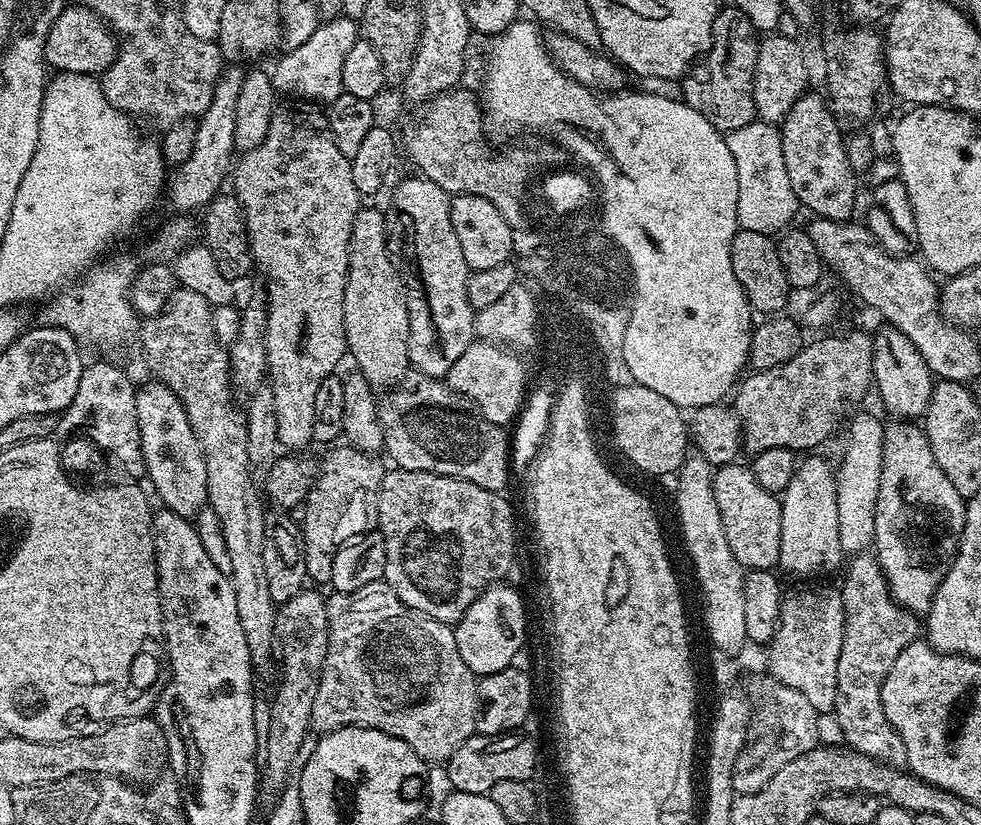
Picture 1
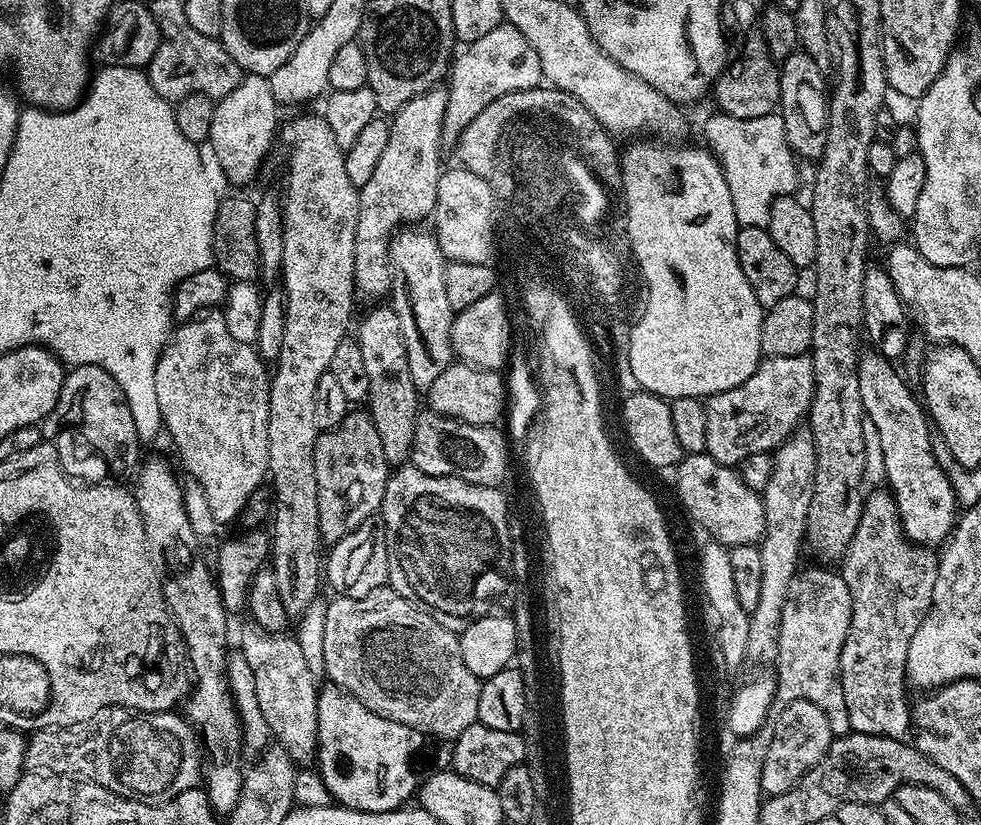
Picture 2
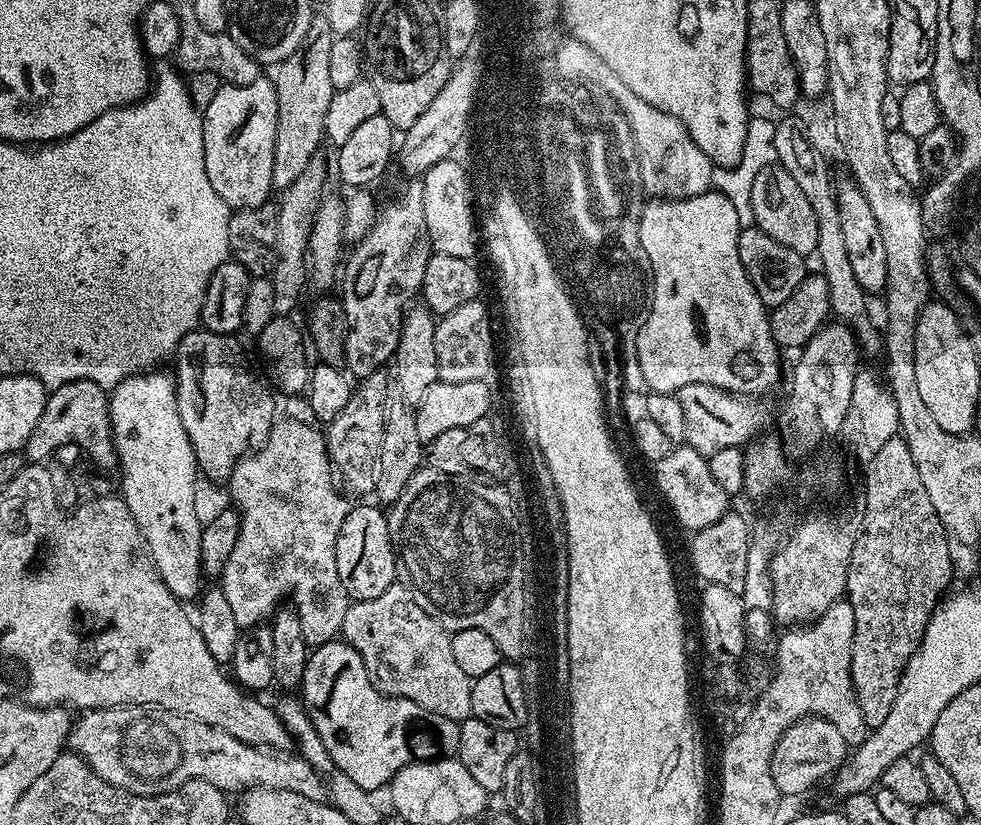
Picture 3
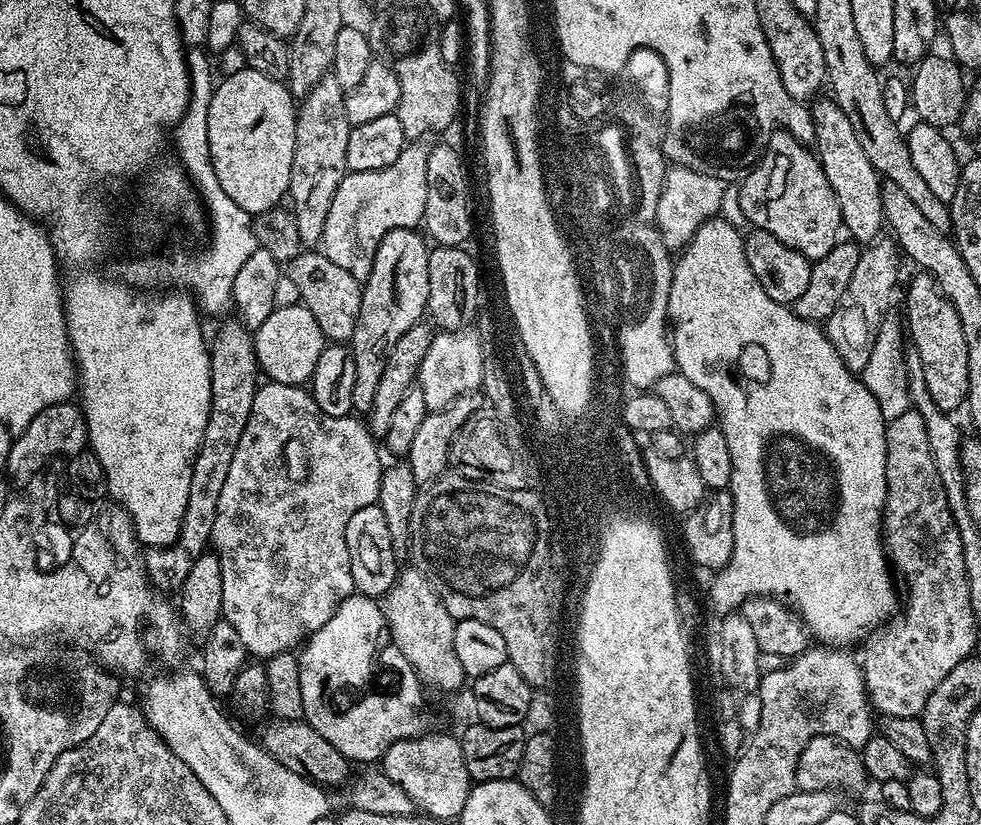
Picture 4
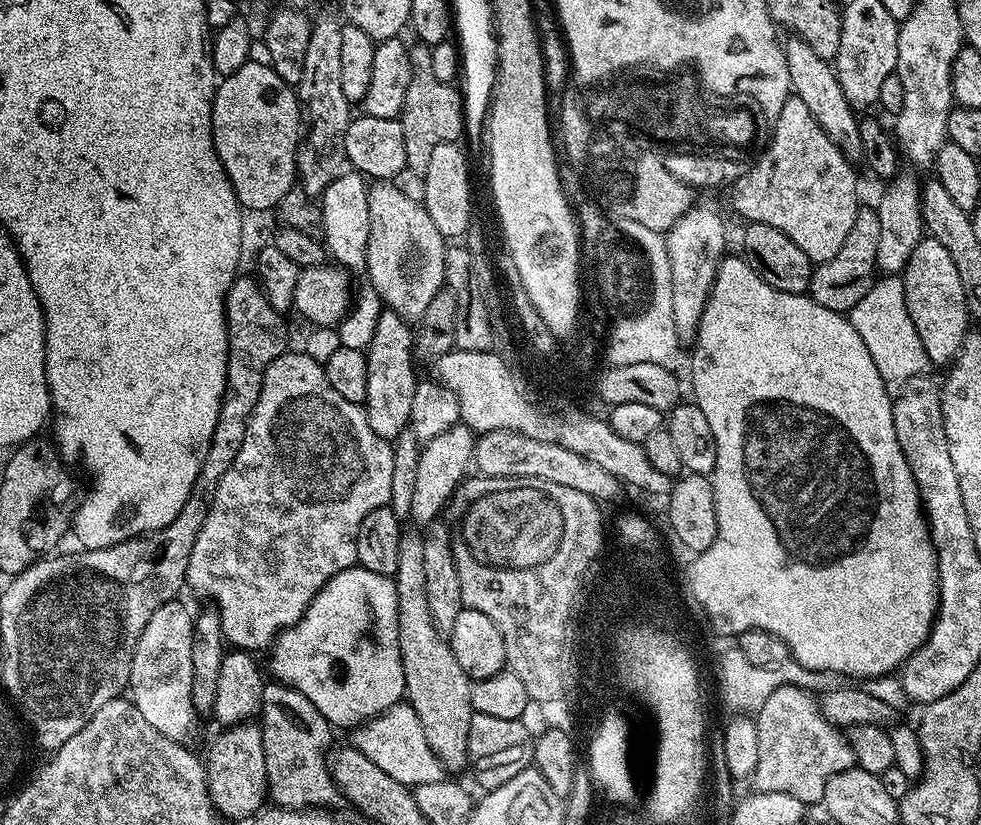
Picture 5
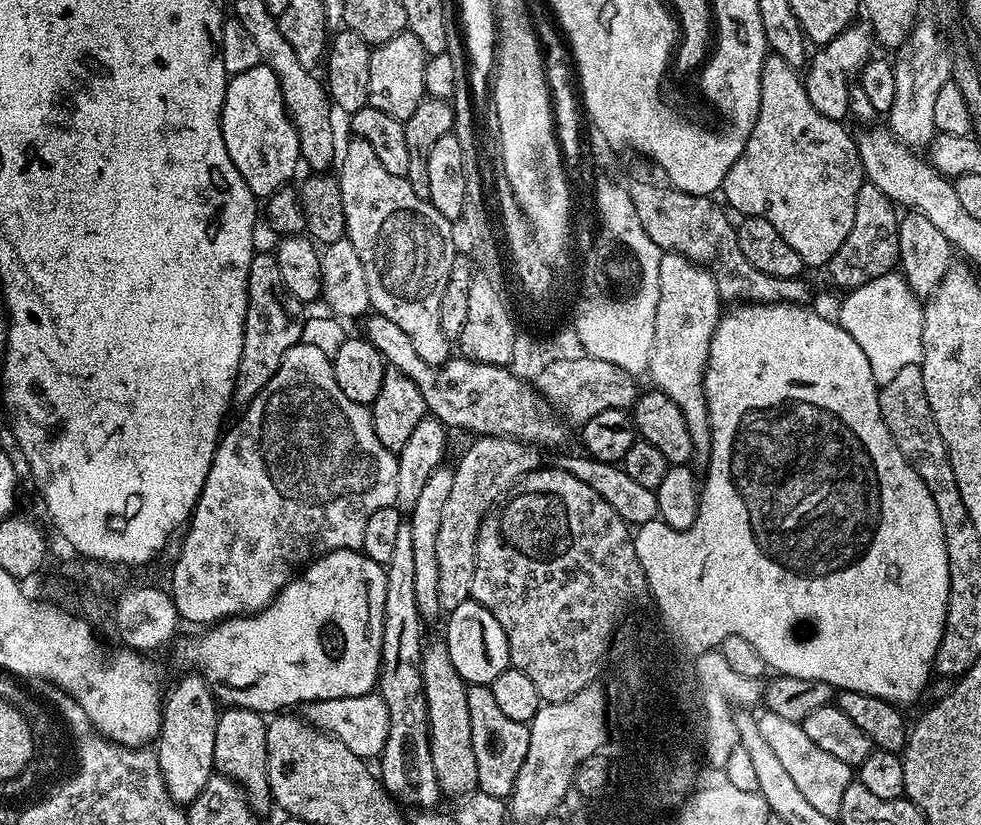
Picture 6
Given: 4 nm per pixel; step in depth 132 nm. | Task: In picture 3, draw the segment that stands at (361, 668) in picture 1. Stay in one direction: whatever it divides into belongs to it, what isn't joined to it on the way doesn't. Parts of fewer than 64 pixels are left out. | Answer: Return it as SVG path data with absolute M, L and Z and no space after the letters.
M403 583L393 584L386 594L378 594L378 598L349 603L342 636L351 648L358 650L366 670L385 696L401 696L410 702L418 702L418 706L451 720L466 720L472 715L473 677L466 675L458 666L450 650L451 635L435 618L426 614L418 602L414 602L411 591Z

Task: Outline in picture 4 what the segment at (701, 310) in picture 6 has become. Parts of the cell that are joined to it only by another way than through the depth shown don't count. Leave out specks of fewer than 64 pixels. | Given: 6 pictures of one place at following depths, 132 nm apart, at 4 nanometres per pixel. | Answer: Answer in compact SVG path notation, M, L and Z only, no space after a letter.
M683 166L669 167L664 175L664 185L658 198L658 210L654 221L654 227L669 250L687 248L696 231L719 213L725 187L725 181L719 175Z

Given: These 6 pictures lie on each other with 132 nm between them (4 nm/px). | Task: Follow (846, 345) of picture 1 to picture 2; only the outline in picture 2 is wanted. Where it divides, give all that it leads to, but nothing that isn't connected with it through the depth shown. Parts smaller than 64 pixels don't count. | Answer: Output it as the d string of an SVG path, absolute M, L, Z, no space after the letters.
M811 355L778 358L770 356L761 359L760 365L738 386L730 390L722 390L718 394L707 397L703 401L706 412L706 452L719 464L739 466L750 454L772 452L780 447L793 432L801 427L812 406L814 386L814 370Z

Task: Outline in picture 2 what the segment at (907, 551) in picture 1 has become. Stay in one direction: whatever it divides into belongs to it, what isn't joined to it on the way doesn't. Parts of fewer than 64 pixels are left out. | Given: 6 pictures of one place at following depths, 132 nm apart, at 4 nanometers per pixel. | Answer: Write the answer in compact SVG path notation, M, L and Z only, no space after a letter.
M875 350L861 355L858 391L862 393L866 419L874 422L874 427L878 429L886 488L898 506L900 525L913 544L940 546L951 537L956 526L956 495L932 449L934 434L930 429L930 417L917 393L915 396L908 388L911 388L909 381L904 379L901 369L893 361Z

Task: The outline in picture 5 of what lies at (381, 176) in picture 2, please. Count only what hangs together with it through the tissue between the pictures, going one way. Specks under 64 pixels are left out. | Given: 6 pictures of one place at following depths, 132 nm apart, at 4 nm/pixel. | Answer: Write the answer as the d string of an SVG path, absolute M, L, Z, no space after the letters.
M384 310L378 318L374 336L366 349L368 365L366 366L366 398L363 410L370 422L370 430L378 438L392 442L401 436L412 423L414 390L418 375L412 369L414 361L414 328L409 321L394 311Z

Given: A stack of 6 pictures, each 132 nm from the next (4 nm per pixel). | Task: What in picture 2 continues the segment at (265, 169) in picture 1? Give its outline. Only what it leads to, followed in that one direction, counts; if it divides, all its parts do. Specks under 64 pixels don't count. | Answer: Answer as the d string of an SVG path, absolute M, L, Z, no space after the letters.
M323 115L316 116L296 116L288 125L281 127L278 132L279 139L292 144L292 149L288 152L288 173L284 176L284 196L282 195L282 207L284 209L284 229L282 230L282 266L280 267L280 276L284 284L282 291L285 302L285 334L282 337L282 348L280 357L274 363L274 375L270 380L270 410L268 411L268 425L266 434L268 435L268 470L270 473L270 488L274 493L274 507L270 517L272 532L270 531L270 567L274 574L274 580L278 582L278 595L282 597L282 606L286 606L286 614L290 618L300 616L316 600L316 595L322 588L322 552L320 556L320 515L318 514L318 478L314 474L314 446L318 429L314 422L314 390L318 390L318 378L328 371L330 358L334 358L334 350L338 342L346 338L344 327L348 324L348 319L352 316L352 296L356 292L356 281L354 280L354 238L358 230L358 214L360 213L360 194L350 182L350 177L346 174L346 162L344 161L345 149L338 146L330 126L324 121Z

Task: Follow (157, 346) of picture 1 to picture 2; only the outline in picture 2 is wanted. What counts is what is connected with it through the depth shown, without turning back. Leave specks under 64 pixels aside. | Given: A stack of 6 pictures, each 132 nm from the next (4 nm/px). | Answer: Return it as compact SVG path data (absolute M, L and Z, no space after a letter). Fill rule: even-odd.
M204 314L199 318L185 320L169 336L162 354L158 358L158 366L154 370L154 387L158 393L158 410L162 428L165 433L172 435L172 440L176 443L176 448L180 451L180 460L184 463L184 468L188 471L187 475L200 483L202 490L206 492L206 502L210 502L210 510L214 514L217 524L227 526L231 520L241 519L246 502L254 490L258 490L265 483L269 475L268 470L268 435L266 426L268 425L268 411L270 410L270 370L266 363L261 359L253 345L246 342L238 342L230 330L226 330L226 322L223 315ZM255 626L240 636L239 651L244 652L254 672L259 709L275 741L284 747L286 754L297 766L308 766L317 759L318 745L318 683L308 669L308 656L292 634L273 634Z

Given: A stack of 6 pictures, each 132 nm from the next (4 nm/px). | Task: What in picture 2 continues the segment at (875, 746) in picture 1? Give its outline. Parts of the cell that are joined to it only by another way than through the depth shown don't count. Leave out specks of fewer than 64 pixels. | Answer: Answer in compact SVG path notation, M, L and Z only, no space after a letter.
M869 491L864 500L858 530L854 530L854 538L844 552L842 561L842 575L852 599L852 617L840 655L840 681L842 695L846 698L846 714L850 714L853 732L895 740L907 737L907 732L909 735L910 700L904 697L906 654L910 650L910 638L914 638L914 630L918 630L928 614L928 607L932 605L937 563L937 553L931 547L913 544L905 536L904 527L900 525L898 506L891 492Z

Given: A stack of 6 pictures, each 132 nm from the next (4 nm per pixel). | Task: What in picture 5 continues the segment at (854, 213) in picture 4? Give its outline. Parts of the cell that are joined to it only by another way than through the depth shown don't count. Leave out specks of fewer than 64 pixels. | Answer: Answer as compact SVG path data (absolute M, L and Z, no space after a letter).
M789 35L787 39L783 41L783 46L786 54L786 70L790 70L792 92L798 98L802 98L802 102L806 102L810 114L814 114L814 122L822 126L830 142L834 142L834 146L842 150L848 161L863 161L862 140L859 137L860 120L850 102L846 102L846 96L842 94L842 86L836 77L835 67L818 54L814 54L814 50L810 50L807 42L800 37Z

